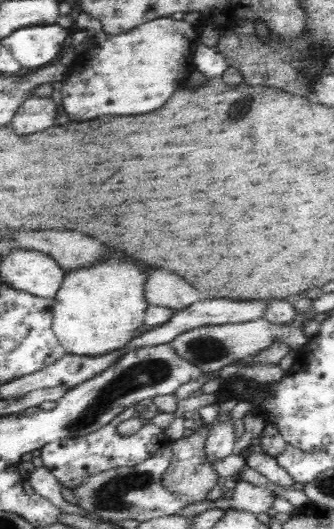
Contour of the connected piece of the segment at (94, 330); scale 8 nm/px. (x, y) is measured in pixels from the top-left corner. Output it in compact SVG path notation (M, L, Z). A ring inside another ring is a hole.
M117 253L88 266L67 269L53 298L52 328L66 353L73 355L103 355L129 343L143 325L149 307L145 300L143 267Z

